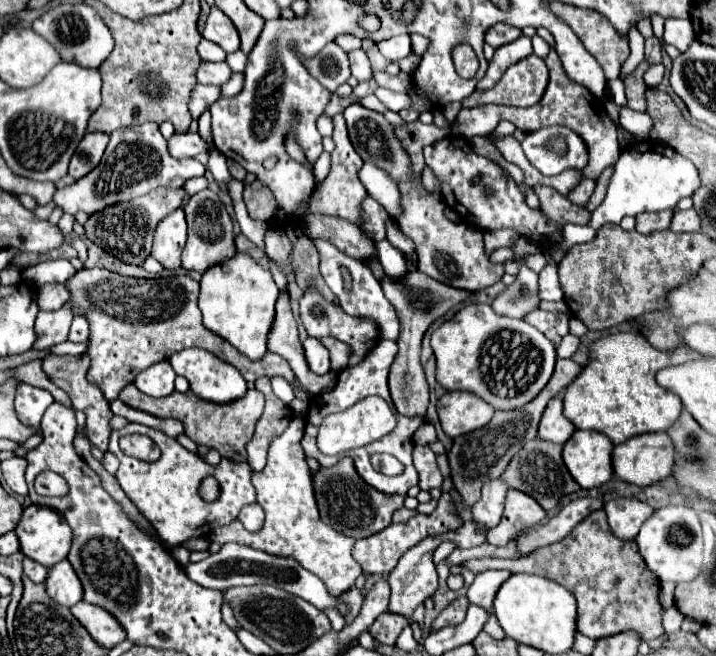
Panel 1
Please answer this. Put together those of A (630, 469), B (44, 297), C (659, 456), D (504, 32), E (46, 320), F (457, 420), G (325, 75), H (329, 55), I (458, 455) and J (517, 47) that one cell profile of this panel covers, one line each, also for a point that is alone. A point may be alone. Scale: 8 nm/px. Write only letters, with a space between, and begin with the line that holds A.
A C
B
D
E
F
G H
I
J

